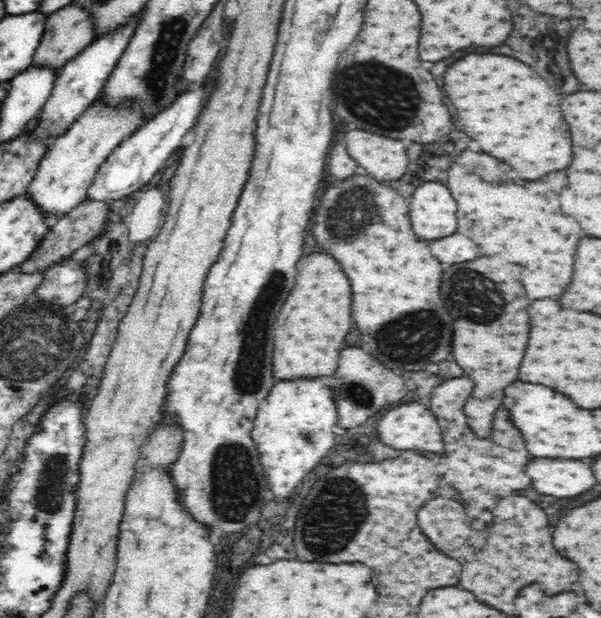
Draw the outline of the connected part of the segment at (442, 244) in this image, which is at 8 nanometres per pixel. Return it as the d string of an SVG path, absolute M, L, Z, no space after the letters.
M455 233L451 237L445 237L441 241L431 241L433 245L433 255L443 261L443 263L463 263L463 261L471 261L481 257L481 249L465 235Z

